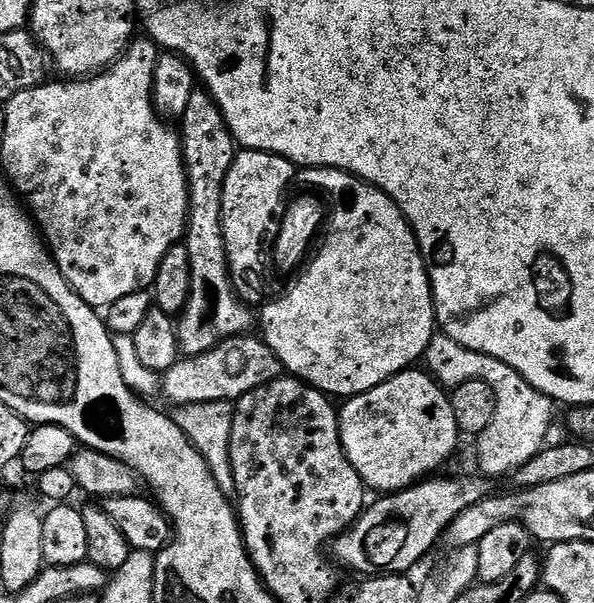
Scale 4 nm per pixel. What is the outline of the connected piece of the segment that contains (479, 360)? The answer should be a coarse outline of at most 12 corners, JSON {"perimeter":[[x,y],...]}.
{"perimeter":[[433,335],[441,386],[478,379],[497,409],[475,442],[481,476],[511,474],[544,449],[554,401],[489,354]]}

